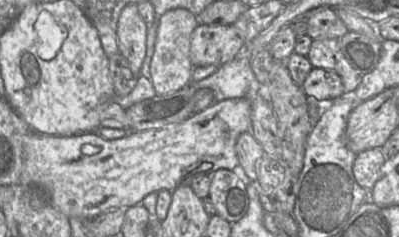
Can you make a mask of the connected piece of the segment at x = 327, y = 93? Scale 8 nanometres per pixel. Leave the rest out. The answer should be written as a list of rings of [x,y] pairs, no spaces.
[[[312,68],[306,77],[303,91],[321,104],[328,104],[344,93],[340,76],[332,70]]]

